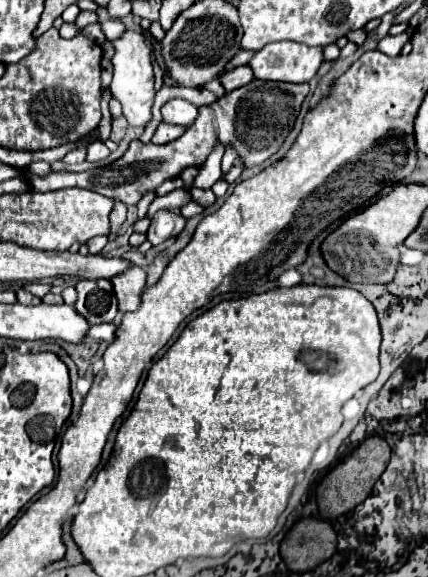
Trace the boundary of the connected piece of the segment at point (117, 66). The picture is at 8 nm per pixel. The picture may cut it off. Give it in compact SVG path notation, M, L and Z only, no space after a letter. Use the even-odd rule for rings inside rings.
M126 31L118 41L114 41L114 47L116 47L116 53L112 57L114 77L110 83L112 95L122 103L124 117L128 119L130 125L146 127L152 121L152 105L154 105L154 95L156 95L150 47L148 47L144 35L136 33L136 31Z

